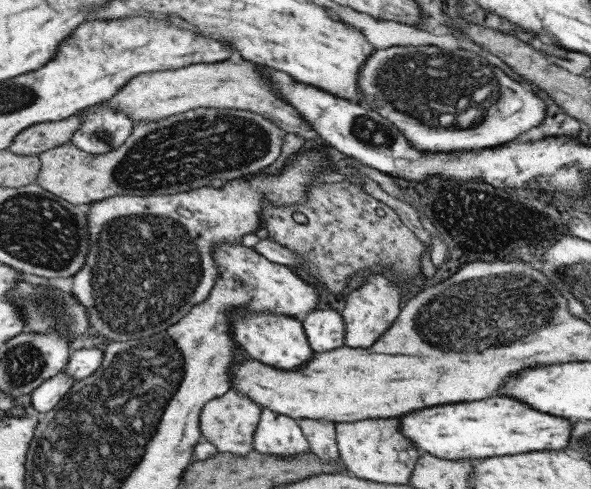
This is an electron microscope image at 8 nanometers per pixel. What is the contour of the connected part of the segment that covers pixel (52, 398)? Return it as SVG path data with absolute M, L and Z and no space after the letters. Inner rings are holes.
M64 371L47 379L42 385L39 385L31 394L32 407L40 411L40 415L50 411L63 397L72 386L78 382L78 379L66 375Z

